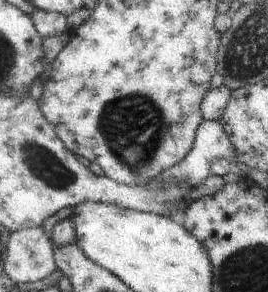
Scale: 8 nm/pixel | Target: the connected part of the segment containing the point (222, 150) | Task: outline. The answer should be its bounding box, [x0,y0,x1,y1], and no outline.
[155,120,238,186]

